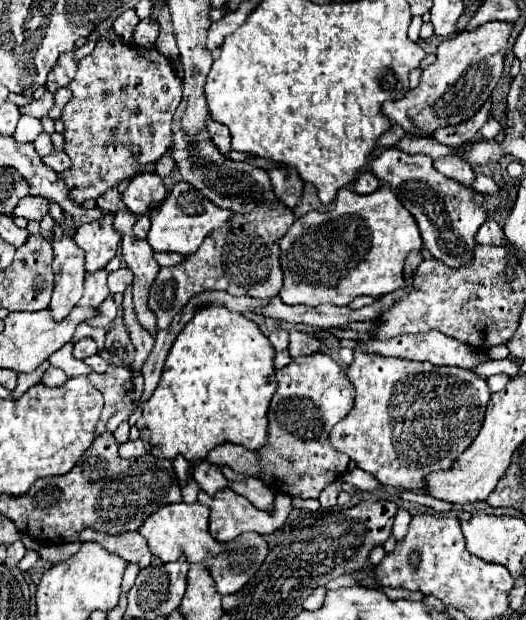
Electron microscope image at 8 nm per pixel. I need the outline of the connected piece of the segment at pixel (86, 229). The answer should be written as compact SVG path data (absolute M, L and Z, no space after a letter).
M102 212L102 222L88 222L80 226L74 236L76 244L86 252L86 270L94 272L116 256L122 236L114 230L114 212Z

